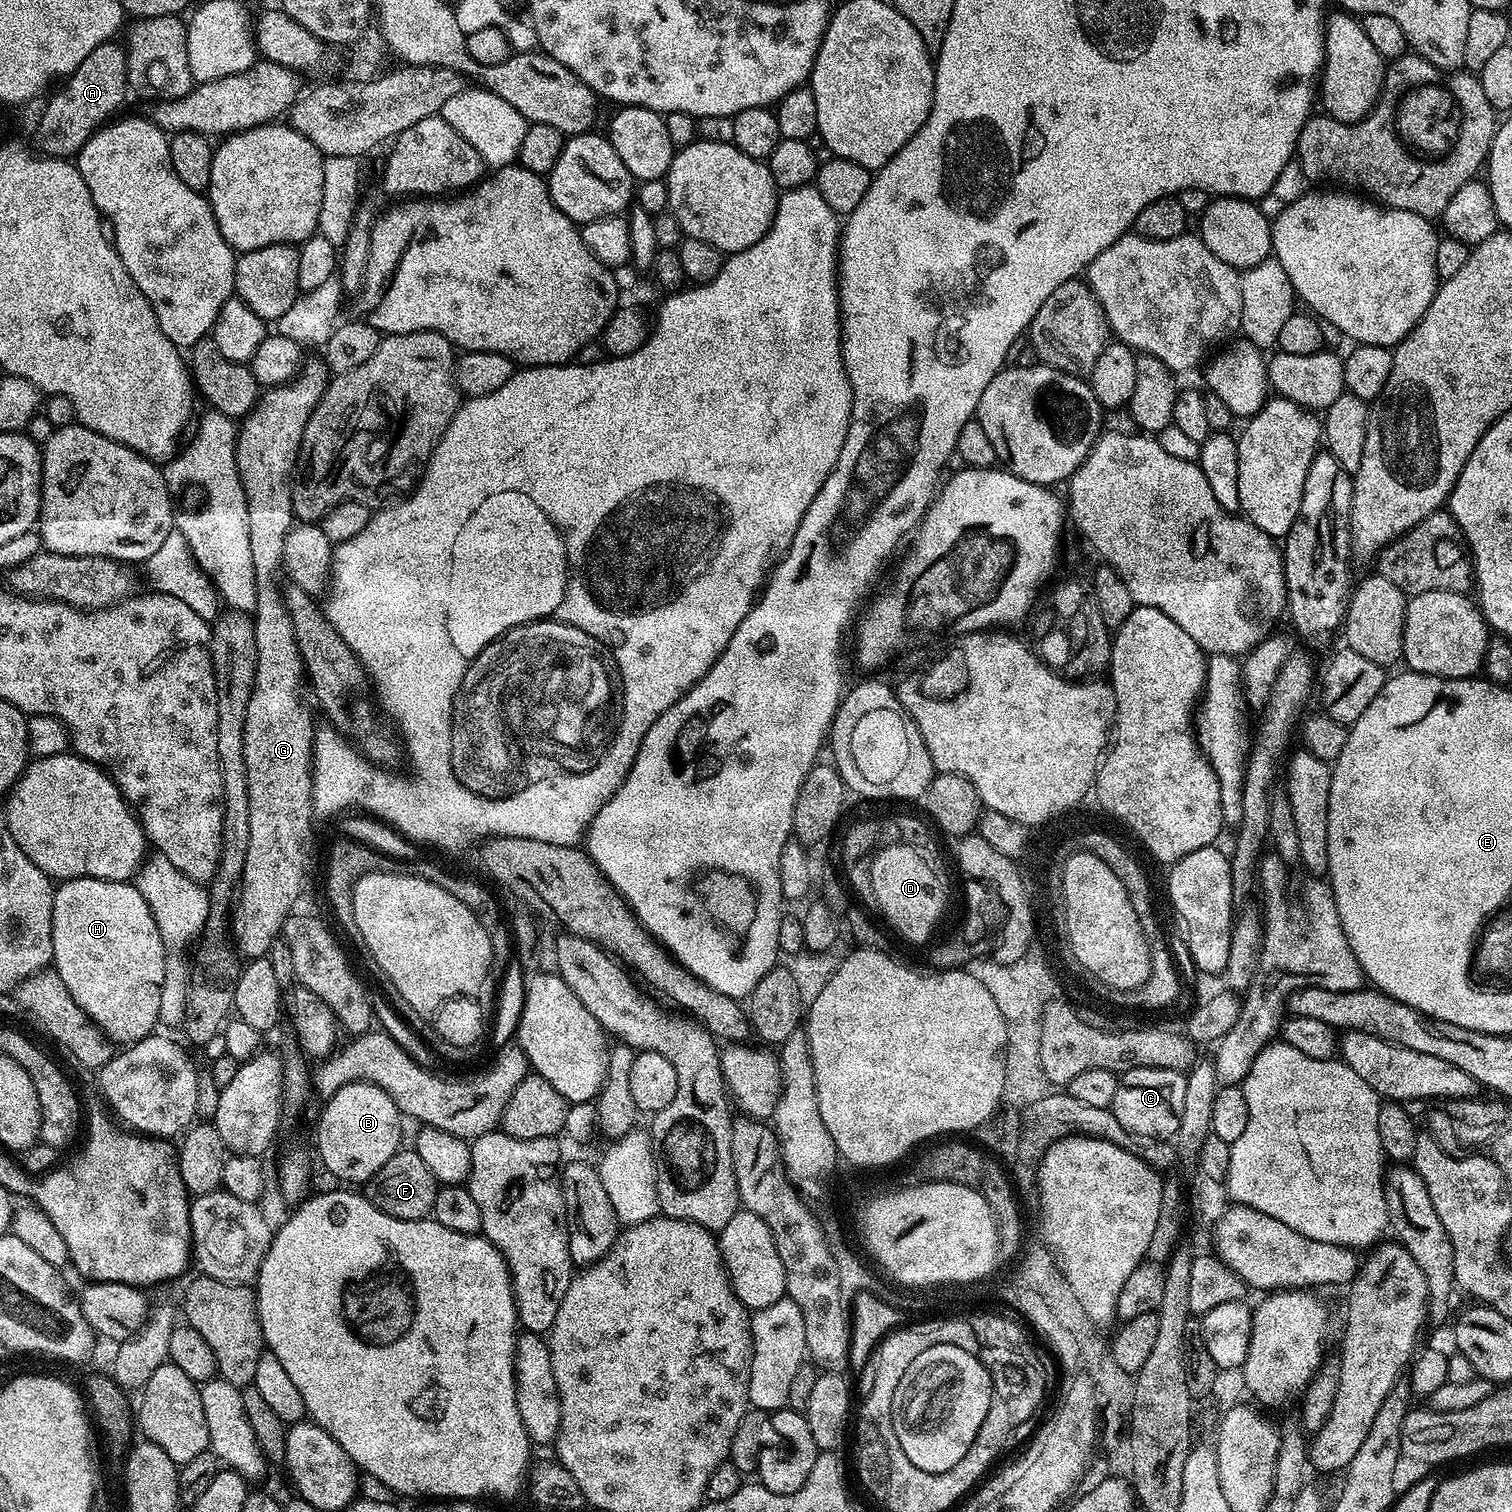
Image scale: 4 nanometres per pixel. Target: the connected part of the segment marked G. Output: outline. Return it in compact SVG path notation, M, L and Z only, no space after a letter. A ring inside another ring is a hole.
M318 359L312 360L300 368L298 375L287 386L272 386L267 389L257 399L253 405L251 412L243 417L242 423L239 425L236 434L236 465L238 466L238 474L242 482L242 490L246 494L246 502L248 503L248 525L250 526L250 554L254 558L254 578L256 579L256 611L254 613L254 621L257 638L257 666L256 677L254 678L252 693L249 696L249 705L246 706L245 726L244 726L244 745L242 746L242 754L245 755L246 778L248 779L248 796L249 796L249 814L250 814L250 842L247 847L246 862L244 870L244 879L240 882L238 903L234 908L234 915L231 917L231 931L234 933L235 943L238 945L239 951L248 958L264 958L269 955L272 941L277 939L283 933L284 923L288 917L293 915L296 904L296 899L304 892L304 887L308 884L308 875L312 872L312 816L314 817L314 809L312 806L312 741L314 739L314 723L312 724L312 716L308 713L308 708L304 705L304 700L300 697L300 679L305 679L305 666L303 658L300 656L298 642L294 634L294 626L291 624L291 618L288 616L286 606L283 604L283 594L278 587L278 577L282 570L282 546L285 542L285 536L288 529L294 523L294 513L292 510L292 485L294 483L294 473L298 468L300 458L300 443L302 442L302 434L306 430L306 422L310 418L310 414L318 406L320 399L324 397L324 389L328 387L330 372L327 367Z

